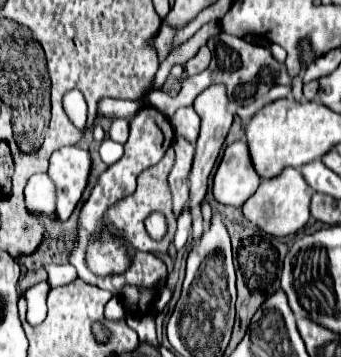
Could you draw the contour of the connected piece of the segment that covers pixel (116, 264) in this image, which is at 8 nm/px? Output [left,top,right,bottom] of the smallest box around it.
[85,147,177,275]

